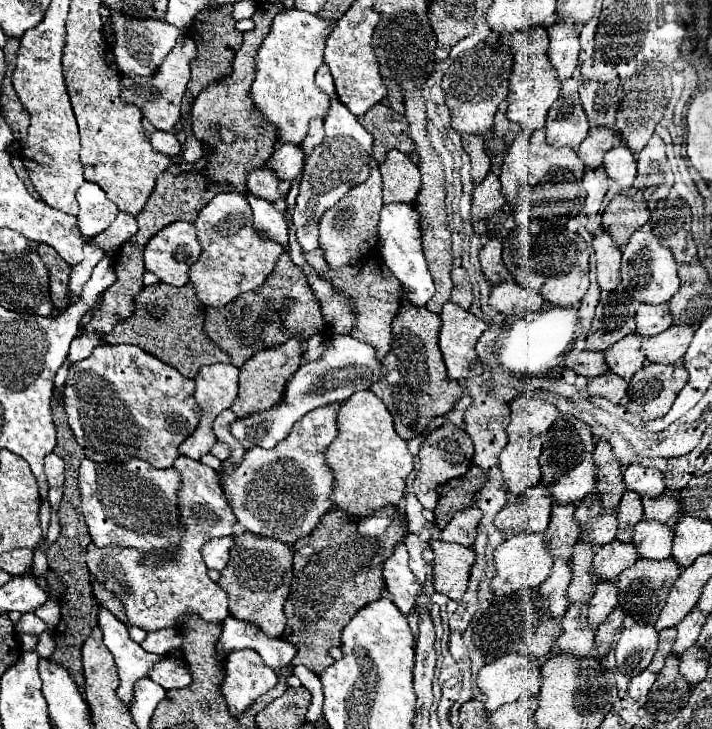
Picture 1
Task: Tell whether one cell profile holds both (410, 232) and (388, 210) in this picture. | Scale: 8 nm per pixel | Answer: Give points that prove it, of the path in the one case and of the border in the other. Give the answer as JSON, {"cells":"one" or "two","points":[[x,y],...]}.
{"cells":"one","points":[[396,223]]}

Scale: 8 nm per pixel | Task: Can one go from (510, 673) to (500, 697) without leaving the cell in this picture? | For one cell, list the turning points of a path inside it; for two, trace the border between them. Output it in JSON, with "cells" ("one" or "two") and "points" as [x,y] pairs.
{"cells":"one","points":[[501,685]]}

